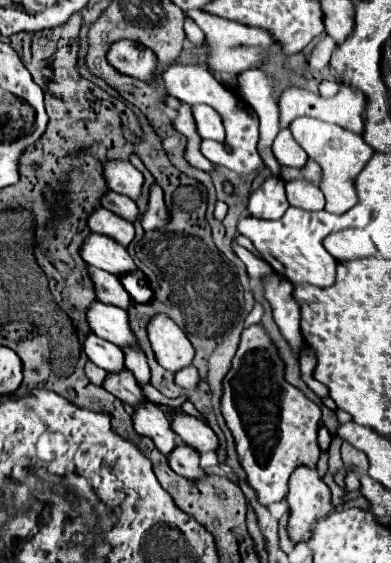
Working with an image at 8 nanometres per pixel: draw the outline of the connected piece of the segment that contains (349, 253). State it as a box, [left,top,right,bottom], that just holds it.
[323,228,373,262]

